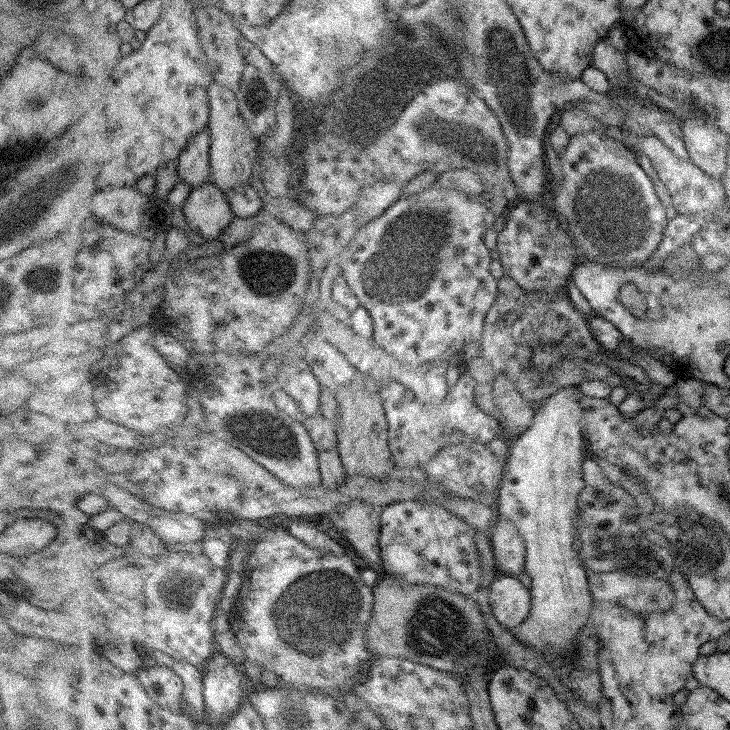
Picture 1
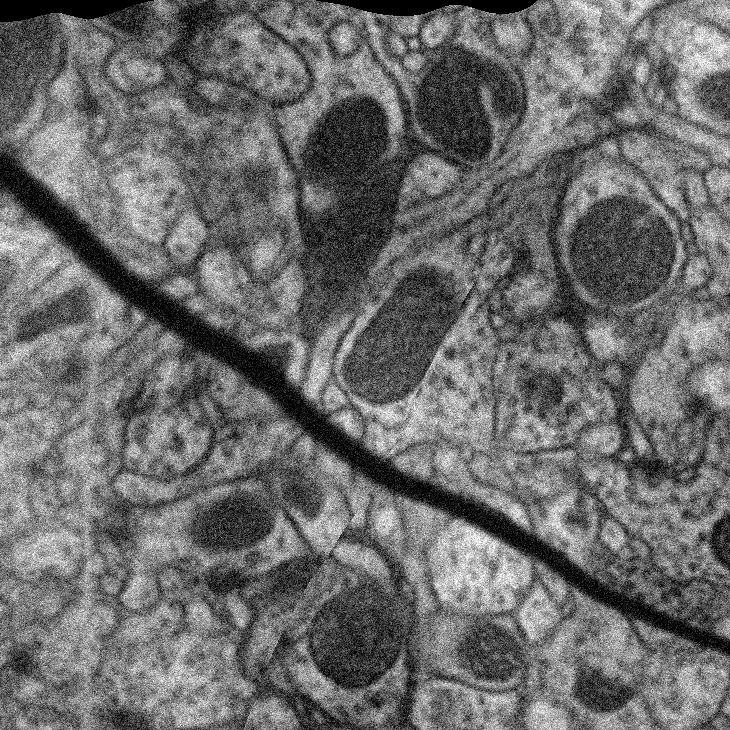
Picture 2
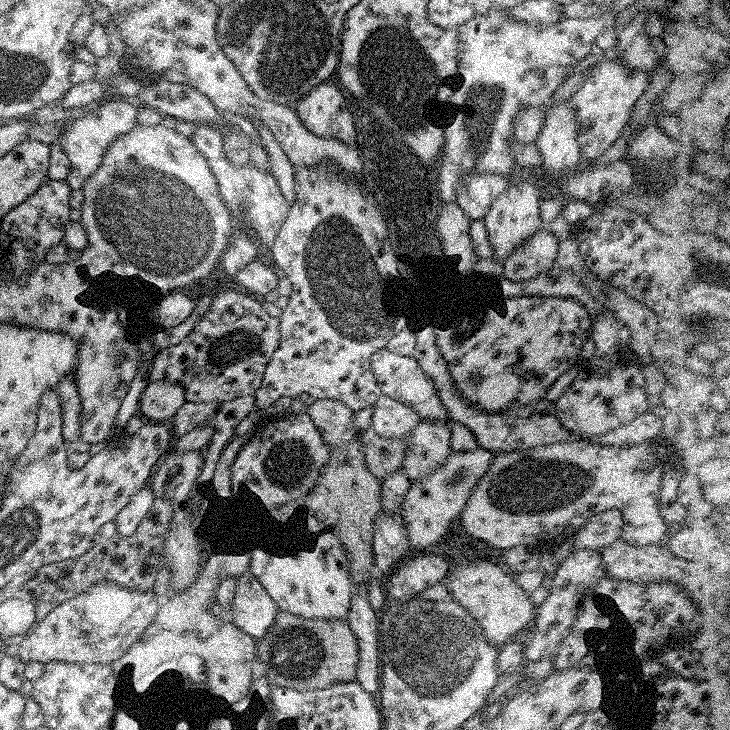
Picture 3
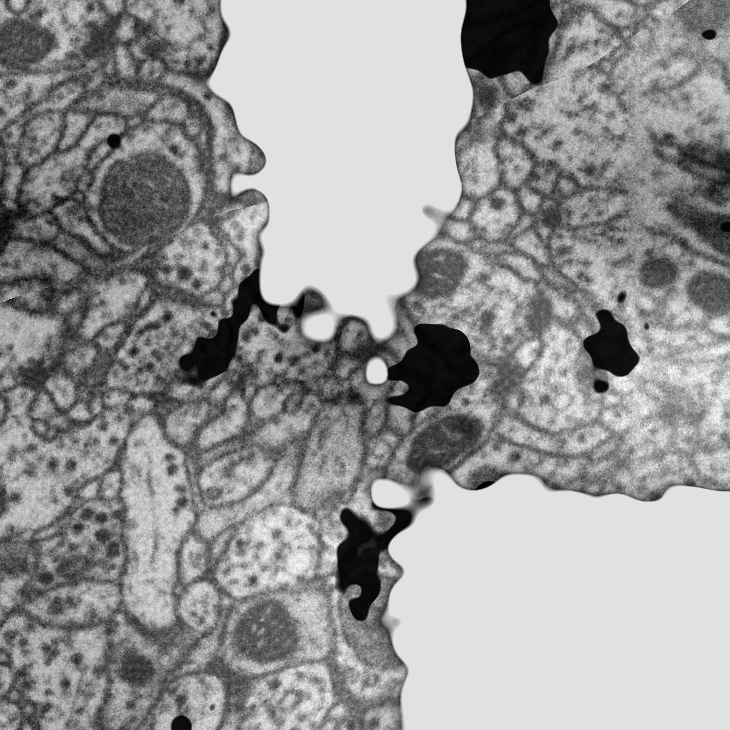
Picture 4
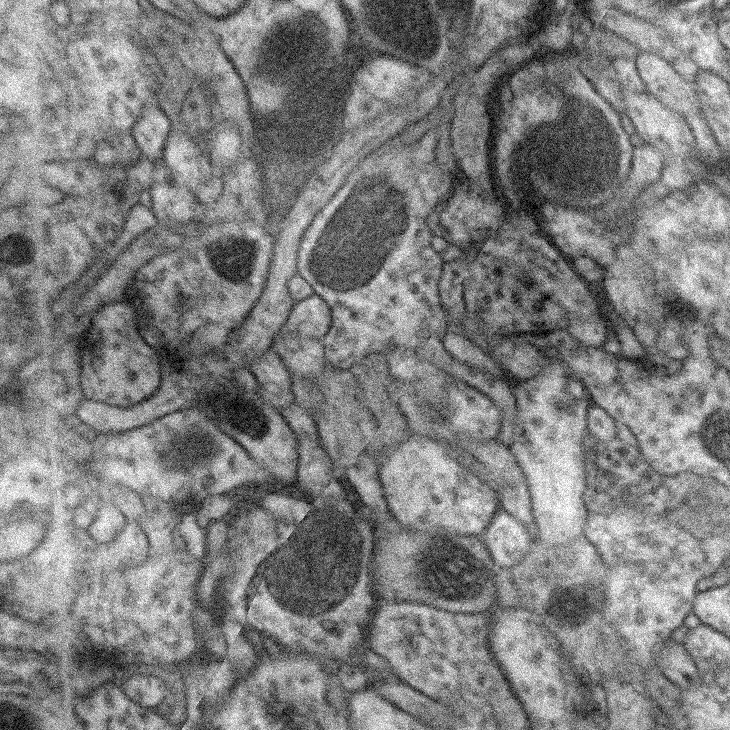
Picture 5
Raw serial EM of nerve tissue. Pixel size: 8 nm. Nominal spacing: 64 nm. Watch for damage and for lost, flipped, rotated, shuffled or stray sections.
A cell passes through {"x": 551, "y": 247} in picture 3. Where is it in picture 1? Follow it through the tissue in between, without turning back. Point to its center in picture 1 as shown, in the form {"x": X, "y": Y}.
{"x": 208, "y": 211}

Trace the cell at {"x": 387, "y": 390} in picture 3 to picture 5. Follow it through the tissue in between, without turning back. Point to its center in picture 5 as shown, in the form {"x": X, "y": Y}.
{"x": 310, "y": 317}

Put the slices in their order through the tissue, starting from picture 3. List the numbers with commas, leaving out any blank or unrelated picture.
3, 2, 5, 4, 1

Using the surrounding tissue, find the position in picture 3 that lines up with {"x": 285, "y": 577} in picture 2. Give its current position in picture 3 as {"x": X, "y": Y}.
{"x": 479, "y": 552}

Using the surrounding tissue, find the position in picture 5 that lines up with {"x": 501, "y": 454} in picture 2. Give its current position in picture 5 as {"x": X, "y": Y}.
{"x": 476, "y": 334}

